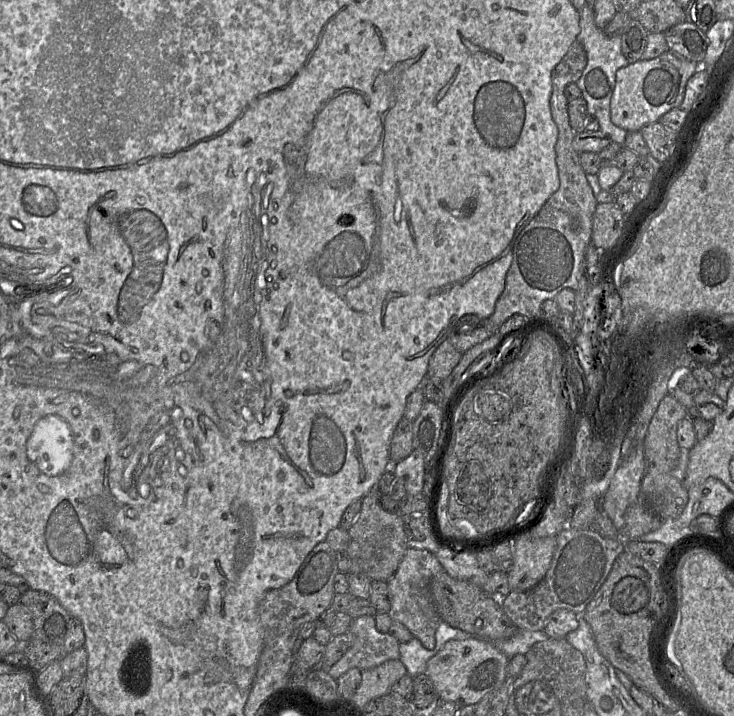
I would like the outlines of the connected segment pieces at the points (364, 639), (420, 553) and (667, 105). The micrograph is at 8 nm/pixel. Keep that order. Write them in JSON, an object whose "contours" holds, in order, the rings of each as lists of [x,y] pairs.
{"contours":[[[[375,616],[353,619],[348,631],[353,635],[351,647],[327,670],[333,679],[338,679],[350,668],[366,670],[387,660],[399,659],[400,643],[389,633],[377,630]]],[[[407,548],[396,572],[386,581],[390,600],[389,616],[409,629],[428,650],[435,646],[435,632],[442,621],[432,599],[430,583],[435,575],[444,571],[435,554],[428,550]]],[[[671,51],[650,60],[629,63],[616,72],[616,82],[610,99],[610,118],[614,125],[626,131],[640,131],[683,101],[688,79],[701,67]]]]}

